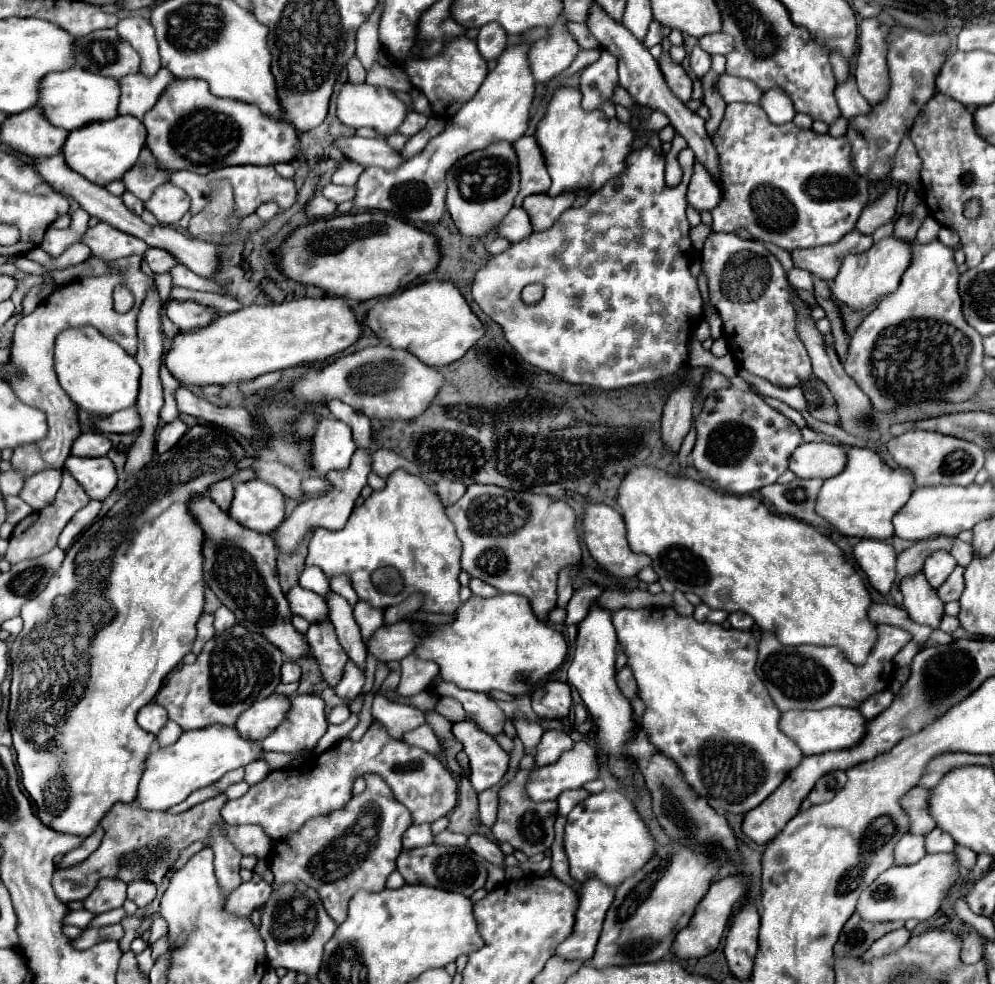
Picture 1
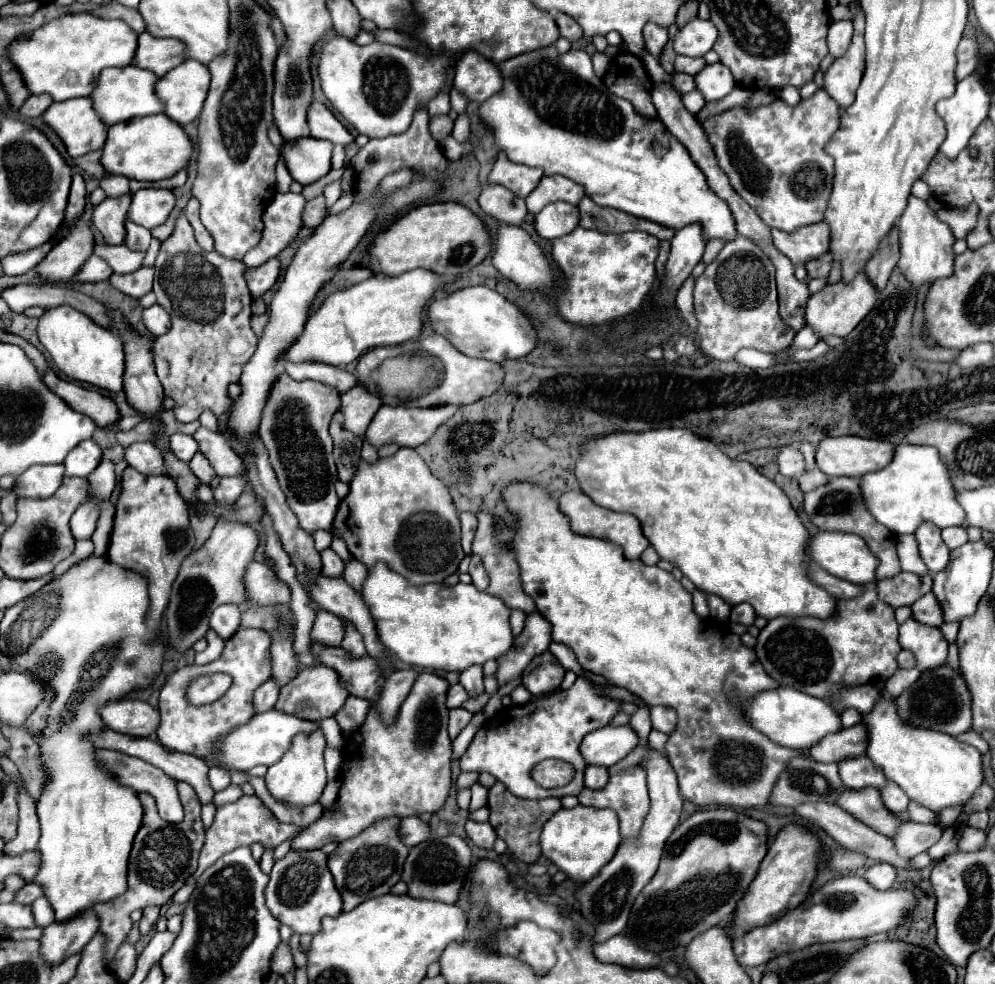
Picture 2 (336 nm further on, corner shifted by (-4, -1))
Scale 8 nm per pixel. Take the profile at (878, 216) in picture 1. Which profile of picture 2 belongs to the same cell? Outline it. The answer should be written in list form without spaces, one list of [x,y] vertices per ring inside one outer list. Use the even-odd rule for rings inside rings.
[[[970,204],[968,208],[960,208],[960,210],[942,208],[942,210],[936,212],[936,216],[940,220],[944,220],[952,228],[954,236],[960,240],[960,238],[966,238],[968,232],[976,226],[976,222],[978,222],[978,206]]]

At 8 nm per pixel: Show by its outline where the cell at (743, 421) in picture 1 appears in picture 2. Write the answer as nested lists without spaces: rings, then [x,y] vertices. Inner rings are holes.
[[[784,446],[778,452],[778,466],[784,476],[800,476],[804,472],[804,456],[794,446]]]

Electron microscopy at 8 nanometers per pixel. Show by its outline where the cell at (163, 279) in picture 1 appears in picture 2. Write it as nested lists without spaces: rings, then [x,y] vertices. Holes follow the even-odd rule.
[[[200,452],[194,454],[194,458],[188,462],[188,466],[190,466],[192,474],[194,474],[202,484],[210,484],[210,480],[216,476],[214,468],[208,464],[208,460],[206,460]]]

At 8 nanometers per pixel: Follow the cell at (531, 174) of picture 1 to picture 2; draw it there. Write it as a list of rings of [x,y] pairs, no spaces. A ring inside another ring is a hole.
[[[504,152],[498,154],[494,168],[488,176],[488,182],[492,184],[502,184],[506,186],[510,192],[514,192],[520,198],[526,198],[540,182],[540,178],[544,176],[544,172],[540,168],[530,168],[530,166],[520,166],[520,164],[512,164]]]

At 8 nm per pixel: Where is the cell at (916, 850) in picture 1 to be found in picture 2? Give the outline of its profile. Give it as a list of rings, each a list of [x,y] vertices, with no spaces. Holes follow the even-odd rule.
[[[880,862],[880,864],[874,864],[870,866],[866,872],[864,872],[864,878],[876,888],[876,890],[888,890],[896,878],[896,868],[886,864],[886,862]]]

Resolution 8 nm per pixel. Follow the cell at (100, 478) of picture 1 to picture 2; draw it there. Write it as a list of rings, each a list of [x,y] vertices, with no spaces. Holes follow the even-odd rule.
[[[94,440],[80,442],[64,460],[66,476],[82,476],[86,478],[102,460],[102,450]]]

